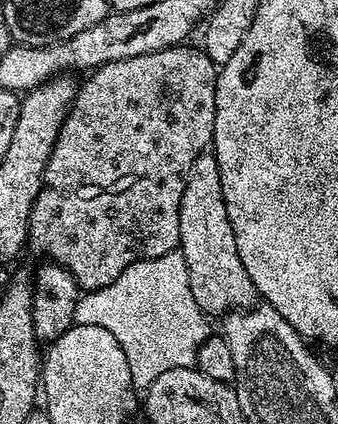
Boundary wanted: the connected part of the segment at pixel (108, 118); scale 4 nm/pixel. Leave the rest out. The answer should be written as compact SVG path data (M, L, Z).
M183 44L169 46L160 52L148 52L144 56L132 56L128 60L116 60L112 64L104 64L97 67L89 75L86 83L77 87L74 104L70 107L64 124L58 133L56 144L52 148L52 156L46 165L46 171L42 177L42 187L36 196L36 204L32 204L32 216L30 217L29 249L38 254L47 254L49 261L64 266L78 282L83 291L99 290L130 263L136 256L164 256L168 252L179 249L180 240L180 196L184 196L184 188L188 180L188 172L192 172L192 164L214 141L214 121L216 120L216 80L219 67L207 56L201 45Z

